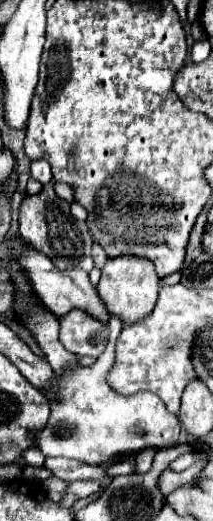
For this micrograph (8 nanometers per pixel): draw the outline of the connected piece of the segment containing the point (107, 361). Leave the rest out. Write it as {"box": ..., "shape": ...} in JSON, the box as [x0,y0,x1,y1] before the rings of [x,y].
{"box":[37,319,179,465],"shape":[[[113,319],[109,321],[109,345],[103,351],[103,355],[99,355],[97,363],[91,367],[75,367],[65,375],[55,375],[57,385],[59,385],[59,401],[51,401],[51,417],[49,423],[45,427],[45,431],[41,431],[37,435],[37,447],[43,451],[43,455],[47,457],[71,457],[89,465],[103,465],[111,455],[121,455],[121,453],[139,453],[141,449],[153,447],[153,449],[165,449],[165,447],[173,447],[177,445],[179,439],[179,419],[175,415],[171,415],[169,411],[165,411],[165,403],[161,403],[161,399],[157,399],[157,395],[145,391],[145,393],[137,393],[137,395],[119,395],[109,383],[107,383],[107,375],[115,365],[115,343],[117,337],[123,329],[123,323]]]}

